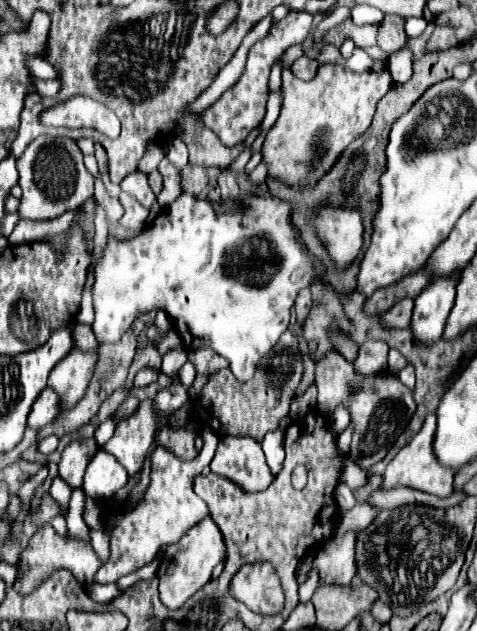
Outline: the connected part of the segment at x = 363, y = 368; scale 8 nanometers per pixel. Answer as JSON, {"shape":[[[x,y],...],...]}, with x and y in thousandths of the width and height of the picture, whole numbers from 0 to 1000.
{"shape":[[[799,539],[765,542],[753,552],[753,564],[744,571],[744,586],[757,596],[790,596],[811,586],[811,561],[816,548]]]}

